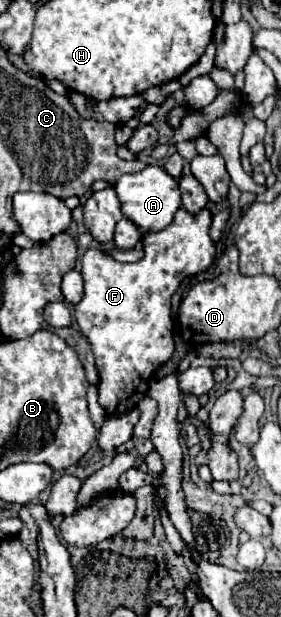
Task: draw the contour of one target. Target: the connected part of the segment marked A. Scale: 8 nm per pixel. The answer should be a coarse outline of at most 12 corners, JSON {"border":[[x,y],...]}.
{"border":[[160,166],[114,186],[122,214],[142,234],[180,208],[178,182]]}

